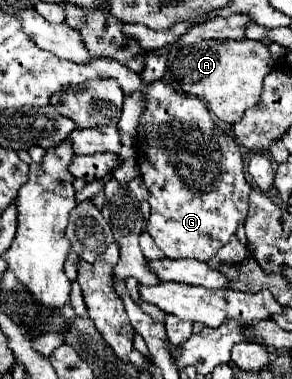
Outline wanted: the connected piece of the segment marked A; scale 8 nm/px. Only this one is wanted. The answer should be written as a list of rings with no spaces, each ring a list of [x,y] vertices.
[[[210,39],[198,45],[182,47],[172,63],[172,73],[184,93],[206,101],[220,121],[236,123],[246,109],[258,105],[262,81],[270,73],[270,67],[274,67],[274,61],[268,47],[260,41]]]

